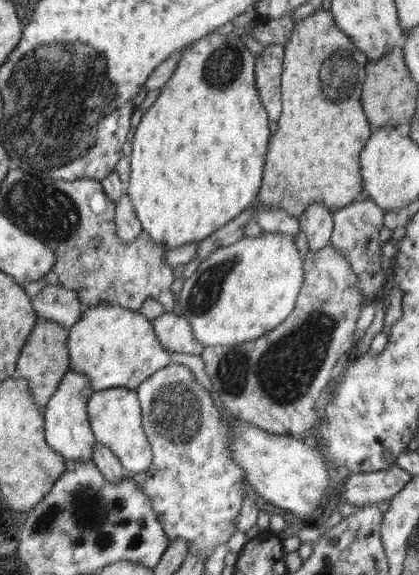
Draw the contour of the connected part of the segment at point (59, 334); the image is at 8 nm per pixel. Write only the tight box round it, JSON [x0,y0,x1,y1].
[16,317,71,413]

